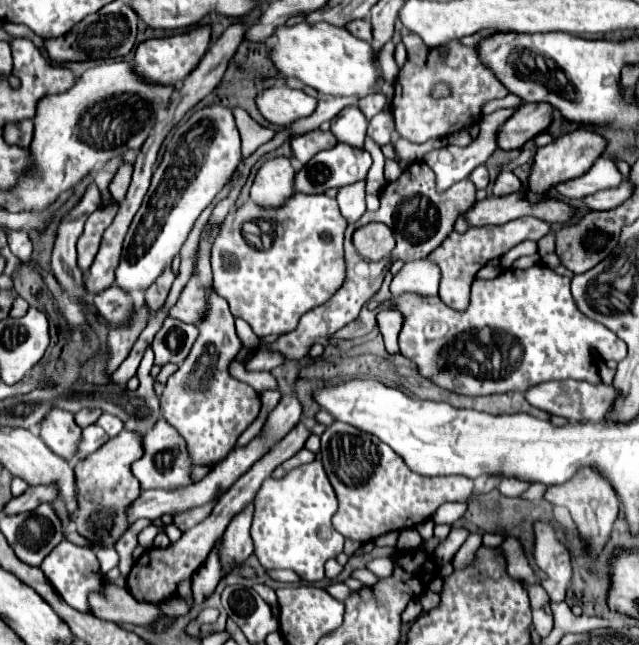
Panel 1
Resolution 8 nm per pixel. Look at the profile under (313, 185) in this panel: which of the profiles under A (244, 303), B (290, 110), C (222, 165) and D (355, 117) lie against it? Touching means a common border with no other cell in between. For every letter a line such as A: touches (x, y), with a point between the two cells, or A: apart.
A: touches (309, 193)
B: apart
C: apart
D: touches (350, 145)

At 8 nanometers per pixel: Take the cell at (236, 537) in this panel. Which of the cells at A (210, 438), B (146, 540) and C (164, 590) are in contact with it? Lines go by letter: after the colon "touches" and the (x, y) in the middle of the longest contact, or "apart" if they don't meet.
A: apart
B: apart
C: touches (234, 516)

